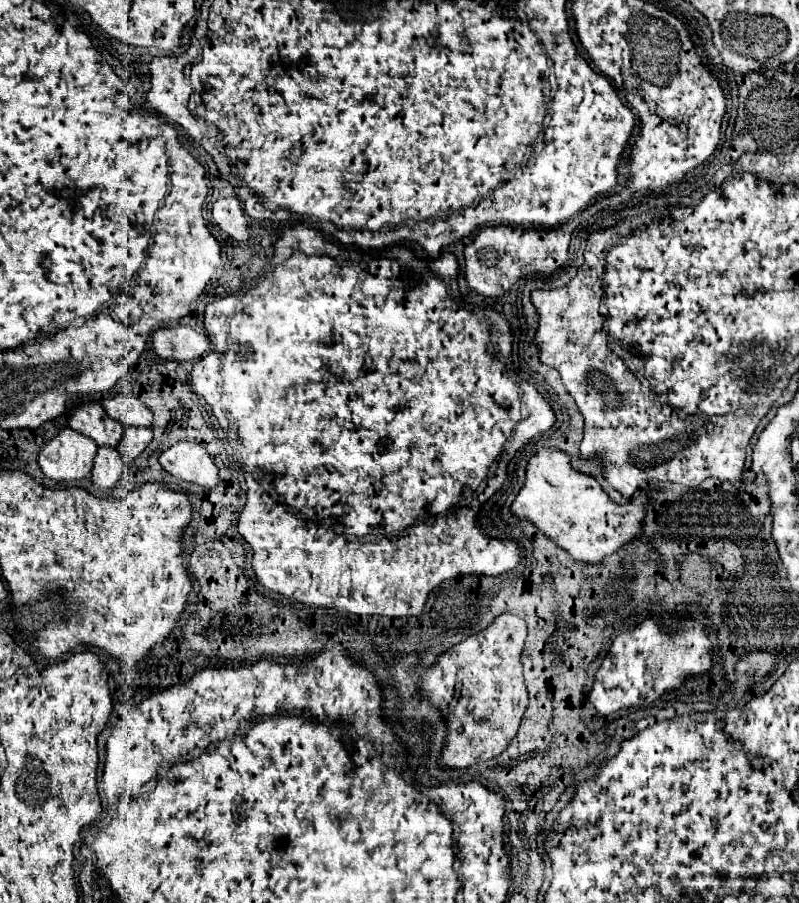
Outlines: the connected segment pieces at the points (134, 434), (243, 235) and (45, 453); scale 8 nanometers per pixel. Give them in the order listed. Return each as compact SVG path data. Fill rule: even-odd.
M126 426L124 428L124 438L122 444L118 446L118 452L122 456L122 460L126 464L134 462L142 450L148 446L148 442L152 440L152 430L150 428L134 428L134 426Z
M220 198L212 206L214 222L234 240L248 240L248 220L238 198Z
M64 428L42 448L38 464L50 480L78 482L90 478L96 452L96 442Z

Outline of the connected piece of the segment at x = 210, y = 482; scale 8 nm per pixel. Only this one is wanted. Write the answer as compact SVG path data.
M178 442L176 446L168 448L160 454L160 464L172 476L198 484L206 490L214 490L220 482L220 470L212 462L210 454L204 446L192 442Z

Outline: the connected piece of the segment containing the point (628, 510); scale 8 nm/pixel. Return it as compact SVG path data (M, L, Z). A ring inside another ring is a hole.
M540 448L538 454L530 458L524 486L510 506L514 518L532 522L558 548L588 566L602 564L604 558L644 536L644 520L650 502L646 494L624 506L616 504L592 474L584 474L570 464L570 456L564 450L552 450L554 448Z

